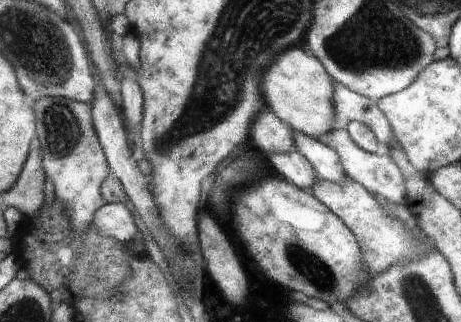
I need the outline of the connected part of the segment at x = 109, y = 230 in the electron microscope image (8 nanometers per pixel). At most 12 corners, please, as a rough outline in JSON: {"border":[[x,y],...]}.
{"border":[[107,202],[92,219],[102,235],[122,243],[139,237],[123,202]]}

